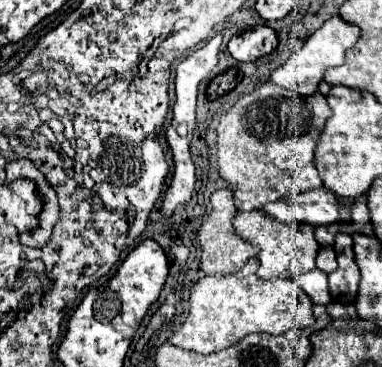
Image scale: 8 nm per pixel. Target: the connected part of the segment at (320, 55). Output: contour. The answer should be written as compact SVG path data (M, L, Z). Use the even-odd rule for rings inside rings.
M332 17L302 45L302 49L298 53L294 53L282 67L272 71L270 81L280 87L292 89L300 95L312 95L318 91L318 85L324 81L324 71L328 67L342 65L346 51L356 45L358 37L360 37L360 29L356 25L344 23L344 19L340 19L340 17Z

